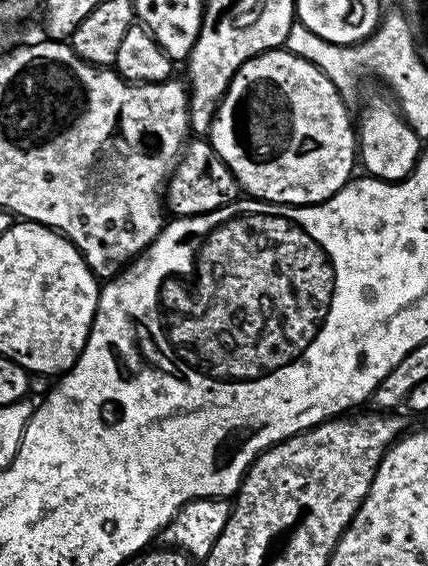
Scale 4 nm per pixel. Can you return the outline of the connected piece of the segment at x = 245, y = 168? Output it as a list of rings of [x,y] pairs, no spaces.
[[[285,48],[263,52],[254,59],[248,59],[237,70],[220,100],[208,141],[218,156],[228,164],[228,169],[235,174],[245,193],[250,192],[260,200],[268,200],[269,205],[299,206],[306,200],[304,188],[311,184],[324,183],[328,190],[332,190],[341,183],[340,175],[344,180],[353,177],[352,167],[357,167],[358,164],[358,132],[354,127],[353,117],[351,120],[347,110],[343,108],[344,104],[339,99],[328,100],[324,91],[329,91],[329,88],[328,80],[310,61],[295,56]]]

